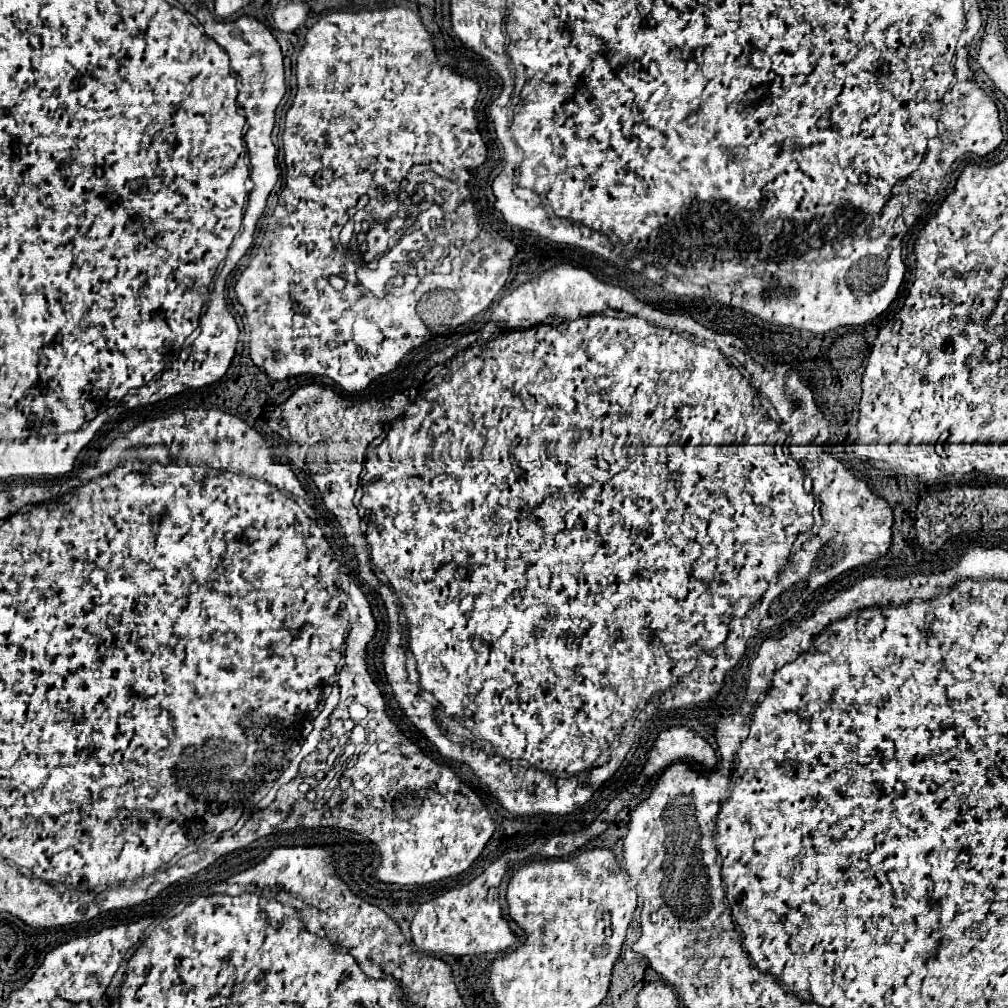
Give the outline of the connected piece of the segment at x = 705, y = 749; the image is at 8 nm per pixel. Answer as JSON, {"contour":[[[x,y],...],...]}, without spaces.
{"contour":[[[683,725],[669,727],[657,735],[655,743],[647,751],[647,761],[643,765],[643,771],[637,775],[637,781],[653,777],[657,771],[667,769],[671,763],[681,759],[695,759],[699,765],[707,769],[715,767],[717,763],[713,747],[703,737],[699,737],[697,733]]]}

